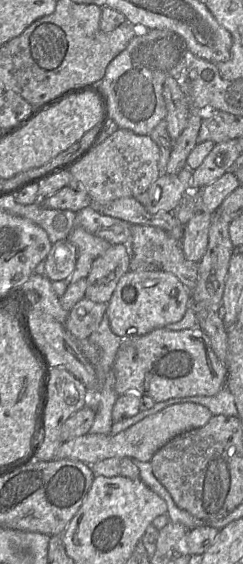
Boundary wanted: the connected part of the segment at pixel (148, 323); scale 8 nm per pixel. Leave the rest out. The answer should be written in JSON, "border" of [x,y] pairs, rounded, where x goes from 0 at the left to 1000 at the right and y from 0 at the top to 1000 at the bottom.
{"border":[[[531,479],[494,493],[444,537],[440,557],[457,587],[514,603],[745,569],[786,543],[786,520],[708,484]]]}

